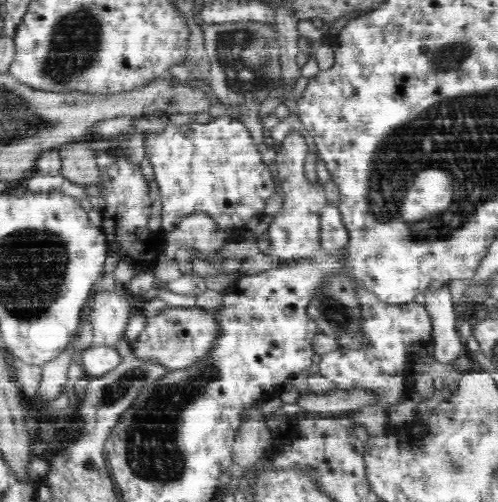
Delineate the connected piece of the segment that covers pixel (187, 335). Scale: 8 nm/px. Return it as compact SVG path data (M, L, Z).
M196 306L168 307L159 315L148 318L144 331L141 331L141 334L131 342L132 351L136 358L162 364L170 372L183 370L210 353L210 349L214 347L220 335L218 325L219 320L213 310Z

